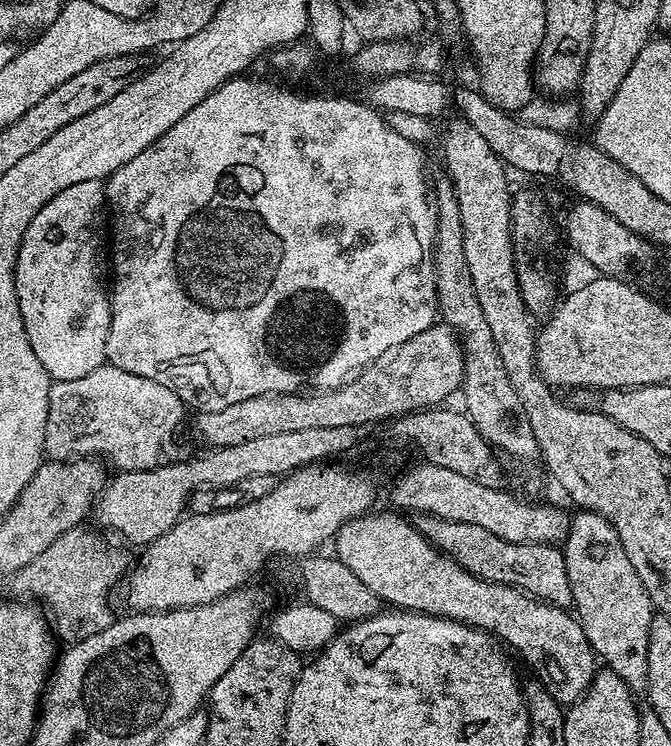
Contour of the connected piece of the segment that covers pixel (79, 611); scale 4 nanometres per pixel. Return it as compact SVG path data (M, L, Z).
M88 526L66 530L66 534L54 538L34 562L22 566L22 570L10 577L12 592L16 595L13 597L41 600L36 602L42 605L55 639L65 640L63 643L68 646L90 638L90 634L98 634L112 624L114 613L108 605L108 595L119 580L121 583L125 579L130 568L127 554L120 548L111 548L99 536L101 533L96 532L91 532Z

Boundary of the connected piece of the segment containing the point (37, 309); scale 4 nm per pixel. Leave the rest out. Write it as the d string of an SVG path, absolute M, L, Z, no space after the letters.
M91 180L90 182L78 182L78 186L66 186L26 226L26 234L22 238L22 246L18 250L16 259L16 293L18 294L18 310L22 310L22 322L26 326L26 338L30 338L30 347L34 354L38 354L38 362L46 366L48 375L53 381L69 380L70 378L82 378L90 374L90 370L98 370L100 364L105 363L106 338L110 334L110 318L112 317L112 298L109 285L106 283L106 269L110 264L110 240L106 235L106 188L101 181Z

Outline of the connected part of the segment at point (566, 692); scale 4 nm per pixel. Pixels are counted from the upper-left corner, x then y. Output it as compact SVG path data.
M372 510L346 521L334 537L336 559L341 560L351 570L354 578L362 582L362 586L371 590L385 605L430 616L442 616L445 620L458 620L461 624L470 624L474 628L482 628L485 632L495 634L509 649L517 648L524 655L525 662L532 667L532 672L536 675L533 677L543 684L545 690L562 706L571 706L583 696L596 677L598 657L587 641L579 620L571 611L560 608L557 604L538 600L527 592L520 592L505 584L491 584L488 580L479 580L477 576L471 576L465 568L455 564L449 556L434 547L416 529L411 519L394 510L376 511Z

